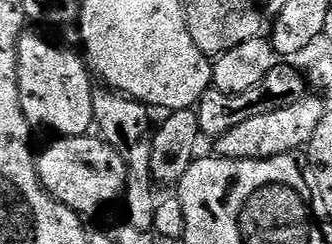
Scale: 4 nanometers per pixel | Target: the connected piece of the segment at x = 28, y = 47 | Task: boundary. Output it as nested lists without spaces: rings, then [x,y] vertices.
[[[23,35],[19,42],[21,107],[32,128],[44,127],[47,131],[56,131],[59,137],[83,137],[97,119],[93,107],[92,72],[82,58],[79,60],[71,52],[74,50],[60,46],[46,43],[39,35]]]

